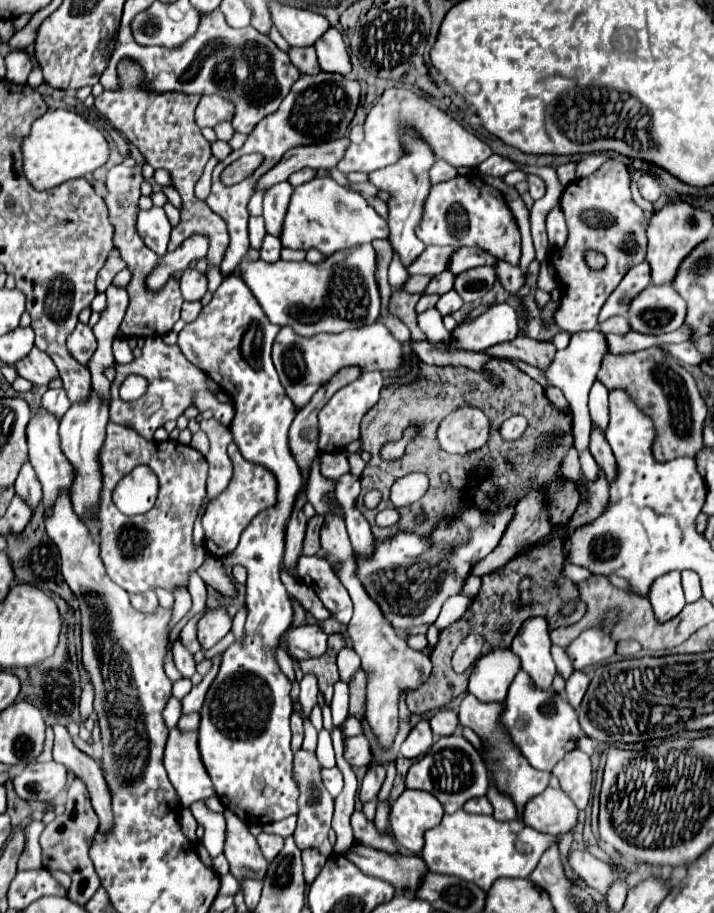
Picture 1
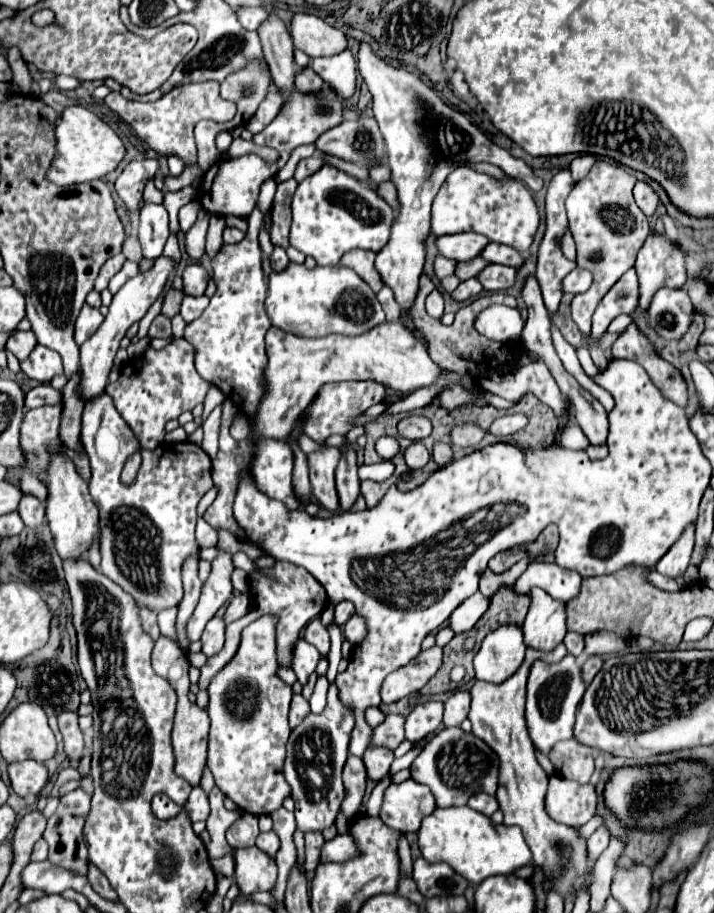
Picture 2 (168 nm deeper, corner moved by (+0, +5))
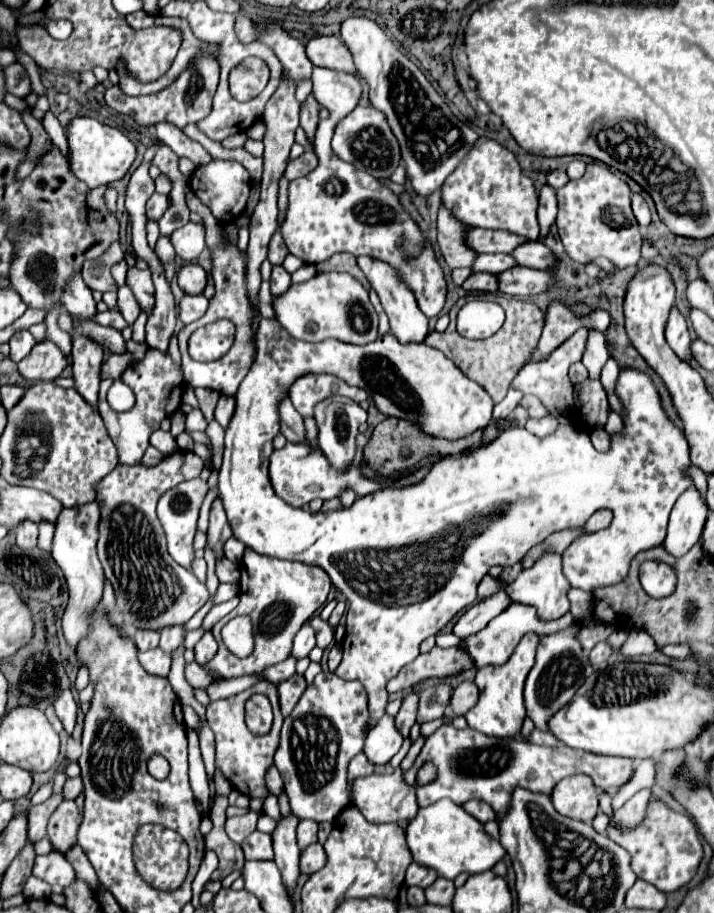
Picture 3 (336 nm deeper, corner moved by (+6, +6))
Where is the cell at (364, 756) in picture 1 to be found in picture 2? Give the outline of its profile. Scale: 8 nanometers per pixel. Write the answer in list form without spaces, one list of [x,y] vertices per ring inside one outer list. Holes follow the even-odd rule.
[[[388,715],[382,725],[378,725],[372,731],[372,741],[370,747],[388,747],[396,749],[404,741],[404,717],[400,715]]]

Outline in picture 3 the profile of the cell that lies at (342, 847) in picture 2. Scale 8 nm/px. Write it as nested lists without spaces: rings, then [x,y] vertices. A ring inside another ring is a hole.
[[[312,844],[308,846],[302,854],[300,854],[300,872],[302,874],[314,874],[316,870],[322,868],[322,864],[326,862],[326,854],[322,844]]]

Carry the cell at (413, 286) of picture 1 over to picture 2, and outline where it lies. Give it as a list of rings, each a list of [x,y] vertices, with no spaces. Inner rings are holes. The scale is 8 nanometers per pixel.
[[[442,255],[436,257],[436,261],[434,261],[434,275],[436,275],[436,279],[444,279],[444,277],[452,275],[454,269],[456,269],[456,261],[450,261],[450,259],[442,257]]]

